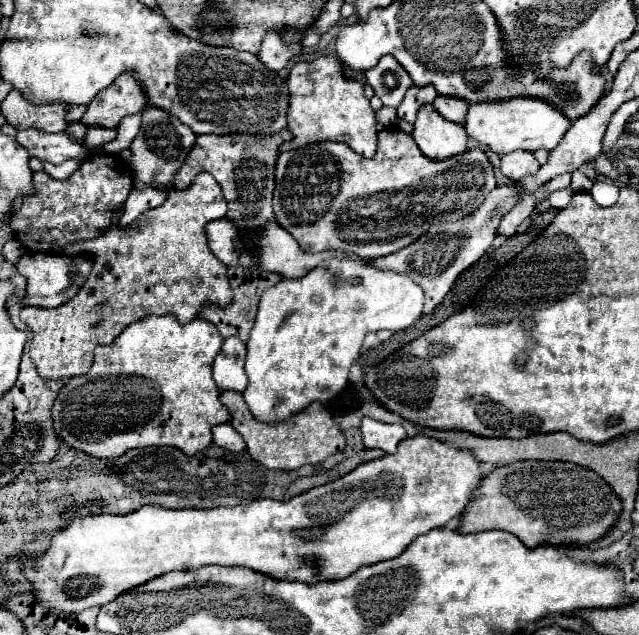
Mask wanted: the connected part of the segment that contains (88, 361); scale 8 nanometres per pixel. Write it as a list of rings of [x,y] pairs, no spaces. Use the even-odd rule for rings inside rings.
[[[199,173],[185,191],[169,191],[163,205],[141,213],[127,227],[113,227],[103,237],[93,241],[85,241],[85,251],[95,255],[93,271],[81,291],[65,305],[53,309],[37,309],[23,307],[21,321],[33,331],[31,341],[31,359],[37,365],[37,371],[45,379],[71,379],[73,375],[83,375],[93,365],[93,349],[95,345],[109,345],[129,323],[145,317],[145,315],[175,315],[181,323],[191,321],[201,305],[205,303],[231,303],[231,289],[227,279],[227,267],[217,261],[217,257],[207,247],[205,223],[213,219],[221,219],[227,213],[227,201],[221,193],[221,187],[209,173]]]

